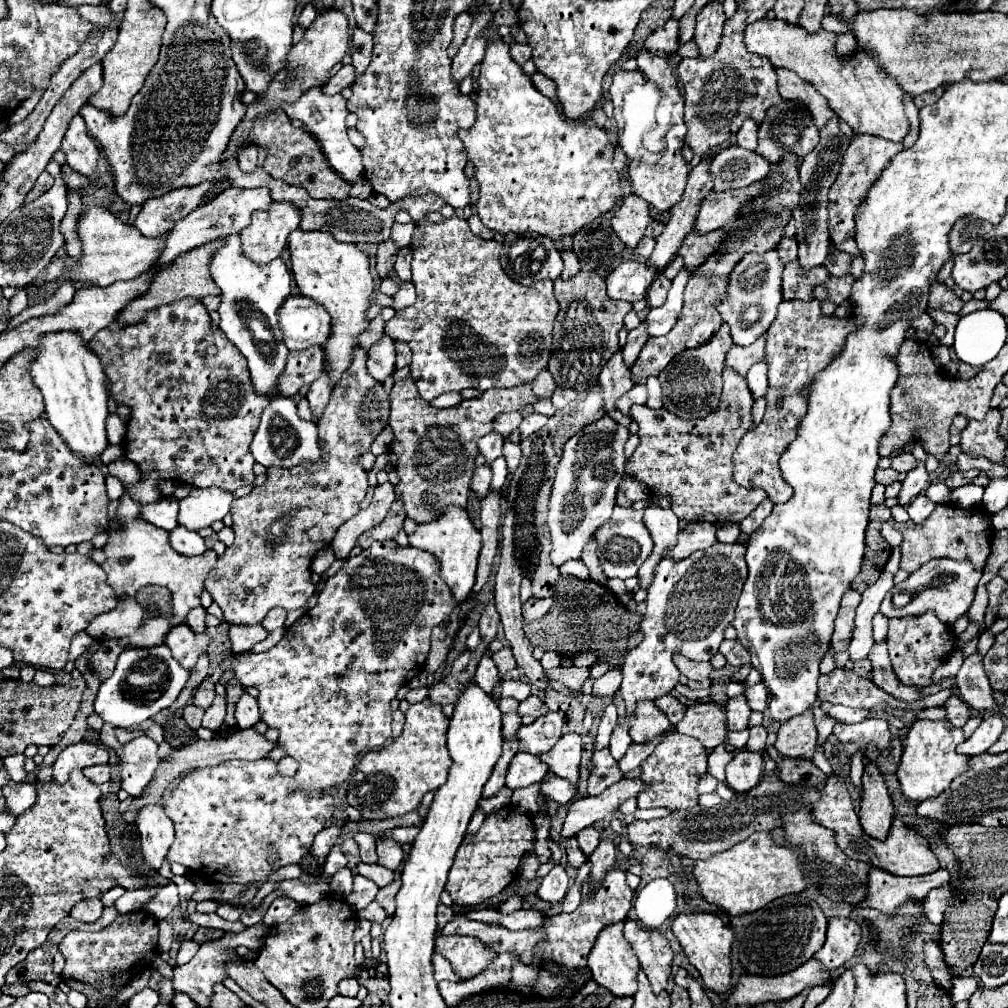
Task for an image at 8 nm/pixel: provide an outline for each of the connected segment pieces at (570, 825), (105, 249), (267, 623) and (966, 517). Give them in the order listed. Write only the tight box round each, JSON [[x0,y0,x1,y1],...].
[[561,778,645,838],[69,206,167,286],[263,608,287,630],[901,504,993,572]]

